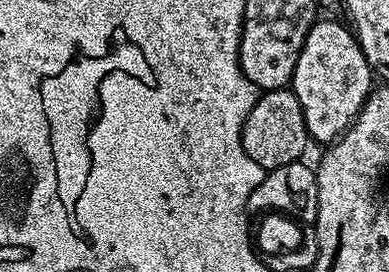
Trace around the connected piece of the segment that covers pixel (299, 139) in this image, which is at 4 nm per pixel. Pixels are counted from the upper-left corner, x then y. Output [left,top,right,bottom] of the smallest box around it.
[241,90,310,172]

